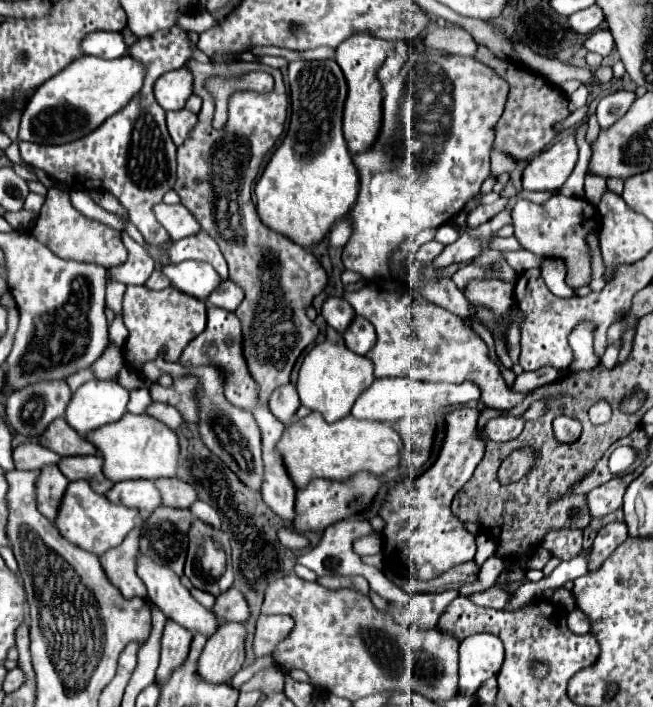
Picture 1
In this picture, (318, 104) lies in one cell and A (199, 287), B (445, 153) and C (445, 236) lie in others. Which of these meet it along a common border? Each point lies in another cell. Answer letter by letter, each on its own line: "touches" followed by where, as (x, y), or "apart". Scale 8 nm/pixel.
A: apart
B: touches (359, 184)
C: apart

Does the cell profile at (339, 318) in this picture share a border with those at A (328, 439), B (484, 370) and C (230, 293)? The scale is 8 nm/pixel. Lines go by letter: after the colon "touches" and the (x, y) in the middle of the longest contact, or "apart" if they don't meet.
A: apart
B: touches (350, 305)
C: apart

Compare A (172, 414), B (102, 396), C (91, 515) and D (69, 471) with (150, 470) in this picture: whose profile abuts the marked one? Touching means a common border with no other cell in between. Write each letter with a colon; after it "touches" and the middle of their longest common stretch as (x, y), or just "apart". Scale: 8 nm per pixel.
A: touches (159, 421)
B: touches (106, 424)
C: apart
D: touches (102, 469)

